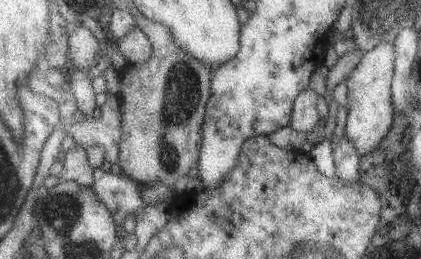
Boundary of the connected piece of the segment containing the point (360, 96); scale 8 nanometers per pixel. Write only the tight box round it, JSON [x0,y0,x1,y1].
[345,43,397,155]

